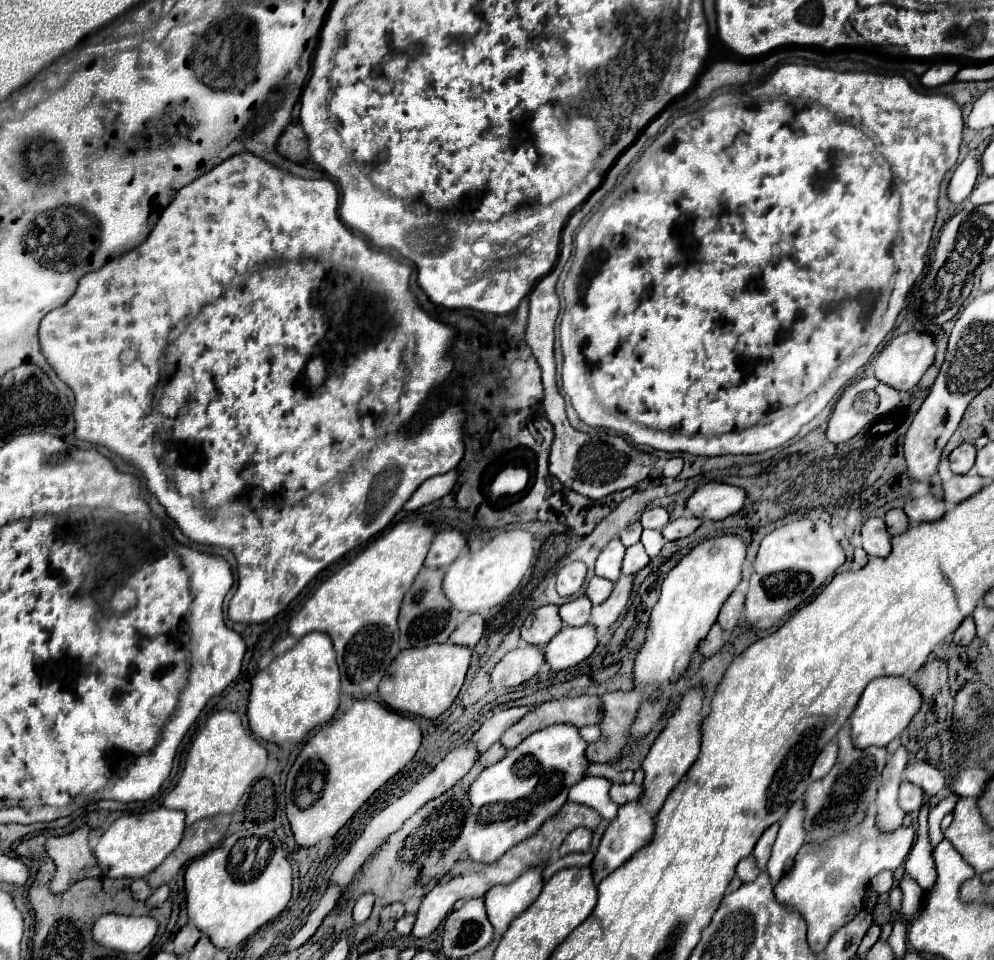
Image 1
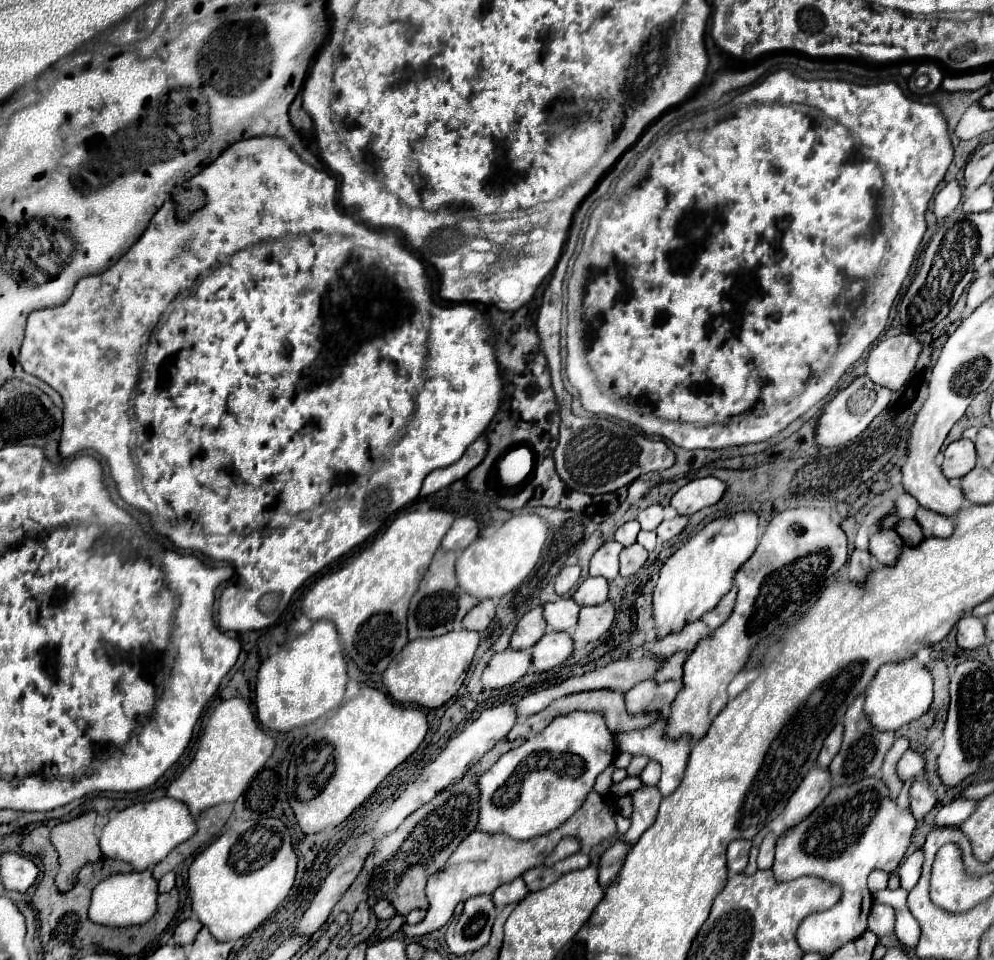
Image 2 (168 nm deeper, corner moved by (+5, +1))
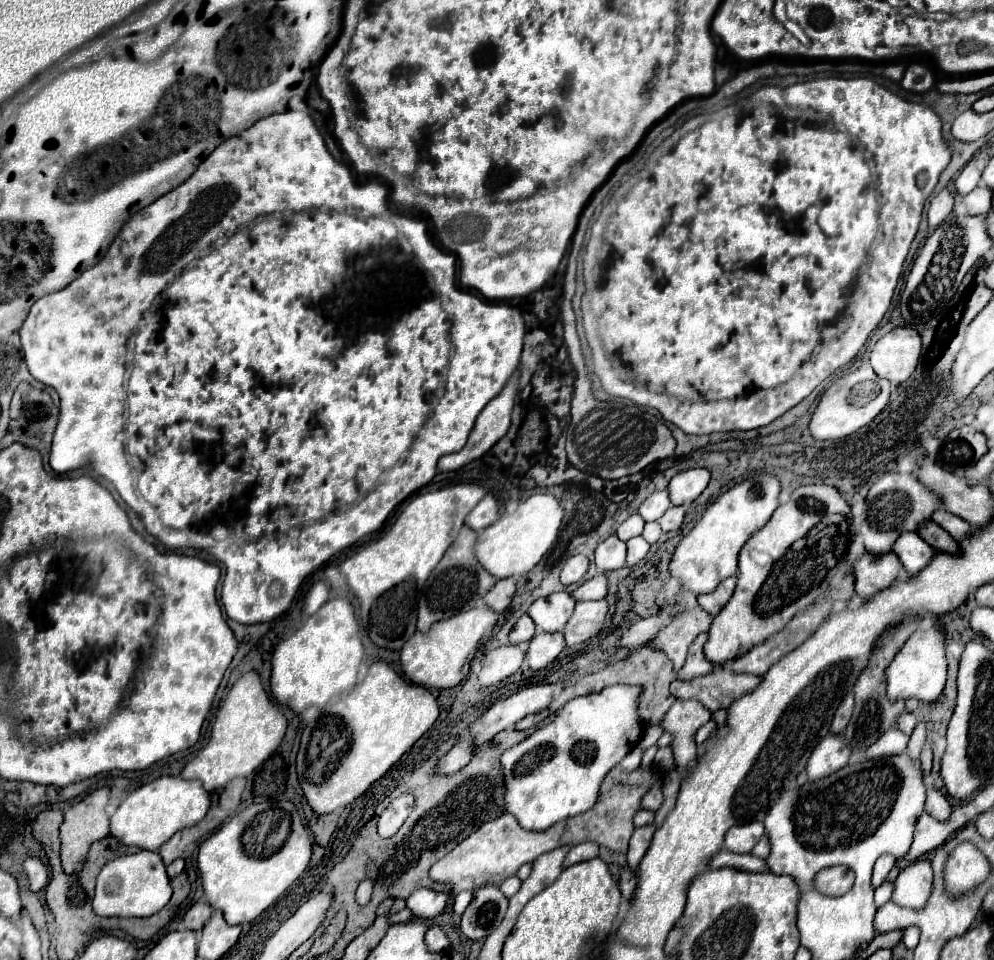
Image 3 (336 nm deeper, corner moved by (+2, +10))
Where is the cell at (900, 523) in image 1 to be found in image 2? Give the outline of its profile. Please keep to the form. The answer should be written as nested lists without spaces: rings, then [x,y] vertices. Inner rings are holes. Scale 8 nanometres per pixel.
[[[901,519],[899,525],[895,525],[895,531],[907,545],[919,545],[923,539],[923,531],[915,519]]]

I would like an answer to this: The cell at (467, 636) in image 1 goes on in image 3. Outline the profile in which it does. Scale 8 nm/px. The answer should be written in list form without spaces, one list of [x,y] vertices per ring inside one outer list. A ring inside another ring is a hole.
[[[502,578],[494,584],[494,588],[484,596],[486,600],[486,606],[490,606],[492,610],[496,612],[504,612],[510,602],[512,602],[512,596],[516,592],[516,578]]]

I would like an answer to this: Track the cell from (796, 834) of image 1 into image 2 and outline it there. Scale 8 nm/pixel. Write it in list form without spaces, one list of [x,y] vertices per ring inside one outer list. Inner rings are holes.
[[[813,767],[803,777],[801,785],[797,787],[797,791],[791,795],[789,803],[785,805],[785,811],[783,811],[785,831],[799,825],[799,821],[803,821],[803,817],[807,817],[807,813],[813,813],[813,809],[817,809],[823,803],[823,799],[829,791],[831,791],[829,773],[825,769]]]

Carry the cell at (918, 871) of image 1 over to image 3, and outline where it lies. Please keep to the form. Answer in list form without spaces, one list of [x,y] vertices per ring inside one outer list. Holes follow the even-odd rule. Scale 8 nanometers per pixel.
[[[920,858],[894,880],[892,902],[904,908],[924,908],[934,884],[934,872],[928,858]]]

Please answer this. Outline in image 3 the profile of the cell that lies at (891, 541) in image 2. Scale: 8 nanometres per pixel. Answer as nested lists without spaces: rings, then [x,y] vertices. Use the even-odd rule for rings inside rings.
[[[902,532],[894,544],[894,554],[900,558],[906,572],[916,576],[916,572],[922,572],[936,556],[936,548],[926,544],[916,532]]]

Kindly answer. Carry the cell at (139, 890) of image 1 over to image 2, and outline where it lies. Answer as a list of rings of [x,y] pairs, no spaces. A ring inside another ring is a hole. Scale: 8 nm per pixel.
[[[151,871],[141,873],[127,873],[127,875],[113,875],[101,881],[93,889],[93,901],[89,907],[91,921],[97,921],[99,925],[109,927],[129,927],[129,925],[141,925],[153,917],[157,909],[157,881],[153,879]]]

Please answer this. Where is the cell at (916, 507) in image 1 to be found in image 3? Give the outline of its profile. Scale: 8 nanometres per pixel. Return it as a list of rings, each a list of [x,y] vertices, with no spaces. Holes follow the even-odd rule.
[[[936,510],[932,520],[934,520],[936,524],[940,524],[946,532],[950,532],[950,536],[954,536],[954,540],[958,540],[958,542],[966,540],[966,538],[970,536],[970,532],[972,532],[972,526],[966,524],[966,520],[954,516],[954,514],[948,512],[948,510]]]

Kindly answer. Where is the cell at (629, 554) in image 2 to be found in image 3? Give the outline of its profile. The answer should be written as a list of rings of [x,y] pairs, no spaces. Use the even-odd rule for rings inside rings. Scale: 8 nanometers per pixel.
[[[636,536],[636,538],[630,538],[628,542],[628,558],[626,558],[626,566],[634,566],[638,564],[650,550],[650,544],[642,538],[642,536]]]

